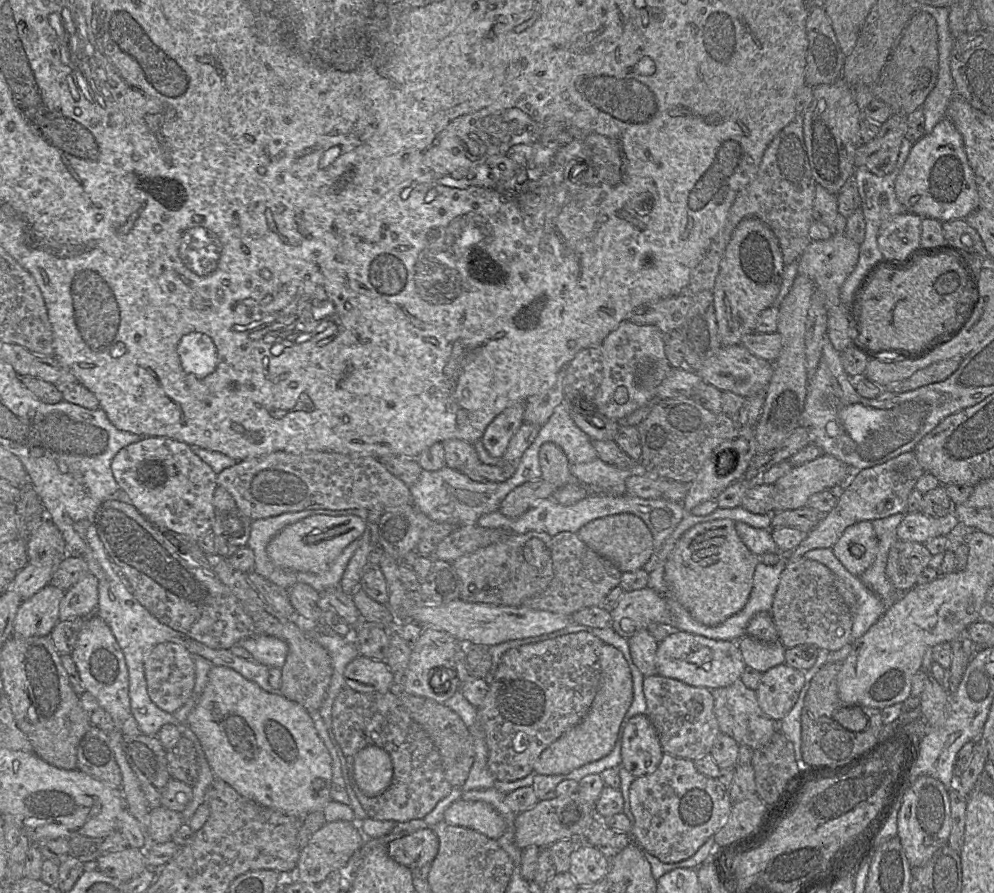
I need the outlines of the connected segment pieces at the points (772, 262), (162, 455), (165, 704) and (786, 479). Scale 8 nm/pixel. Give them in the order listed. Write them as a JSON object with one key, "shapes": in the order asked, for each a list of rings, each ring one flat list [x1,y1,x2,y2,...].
{"shapes":[[[756,217,742,219,726,247,712,290,721,346,740,345,744,336,754,332,759,314,777,300,783,275,783,256,774,232]],[[162,436,146,437,119,450,112,460,111,470,119,487,130,497,131,504,158,528,173,531,195,542,212,531,217,513,213,505,214,492,218,487,217,474,187,443]],[[173,642,157,644,144,662,147,692,151,701,160,709,173,714,192,696,195,686,195,664,191,653]],[[822,453,801,466,792,467,776,481,773,512,804,507,812,494,845,485,851,476,852,470,847,464]]]}

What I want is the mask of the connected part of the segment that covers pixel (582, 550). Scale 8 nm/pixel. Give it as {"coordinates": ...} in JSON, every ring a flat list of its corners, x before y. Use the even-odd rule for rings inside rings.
{"coordinates":[[573,532,552,536,552,563,554,577,541,593,526,599,521,606,571,616,591,606,598,606,607,594,619,585,622,572,608,559,589,548]]}

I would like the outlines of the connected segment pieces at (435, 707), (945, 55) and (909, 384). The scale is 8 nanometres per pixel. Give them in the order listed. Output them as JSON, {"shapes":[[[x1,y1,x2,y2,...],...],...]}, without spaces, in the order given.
{"shapes":[[[398,693,399,699,411,718,429,735,439,751,446,780,452,787,462,787,475,760,474,740,464,721,450,708,431,699]],[[921,4,918,11,932,15,937,24,938,34,938,75,934,88,926,97,921,108,925,117,925,134,946,117,947,106,954,94,954,81,950,70,950,53,954,43,948,27,948,7,934,7]],[[954,357,945,361,934,363,924,369,918,370,905,380,892,382,886,386,879,386,882,391,903,393,915,390,922,386,941,382,952,375,959,367,964,357]]]}

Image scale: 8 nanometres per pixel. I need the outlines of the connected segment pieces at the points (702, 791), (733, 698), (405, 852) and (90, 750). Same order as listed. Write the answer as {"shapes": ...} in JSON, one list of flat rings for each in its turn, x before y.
{"shapes":[[[664,754,658,768,651,774,637,777,629,791,630,808,634,816,634,825,630,835,644,851,663,863,676,863,690,858,724,824,732,809,732,800,720,783,700,773,694,761]],[[740,680,726,687,713,689,711,693,720,732,732,737,739,745,747,745,752,749,763,747,778,731,778,723,759,707,755,691,748,689]],[[432,828,420,829,389,842,388,855,409,869,431,864,438,853,439,840]],[[92,725,77,747,77,769,105,784,121,788,122,776,108,734]]]}

